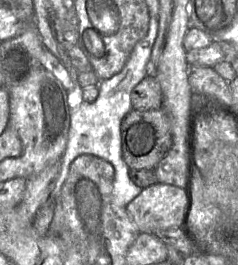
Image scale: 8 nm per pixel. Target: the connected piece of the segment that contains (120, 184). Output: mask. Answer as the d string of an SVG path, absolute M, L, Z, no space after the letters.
M150 16L147 35L133 48L123 69L113 77L103 80L98 84L99 95L97 99L88 103L83 101L78 107L71 110L71 126L66 150L61 158L60 171L57 176L53 191L50 196L55 197L55 208L50 225L51 234L56 227L64 228L62 209L56 205L56 197L60 194L66 181L71 163L82 154L91 154L102 158L114 167L114 180L112 189L112 203L119 207L126 207L143 188L135 185L129 176L130 168L122 155L121 123L124 117L133 110L131 93L133 89L147 76L147 66L152 55L152 48L157 38L158 18Z

